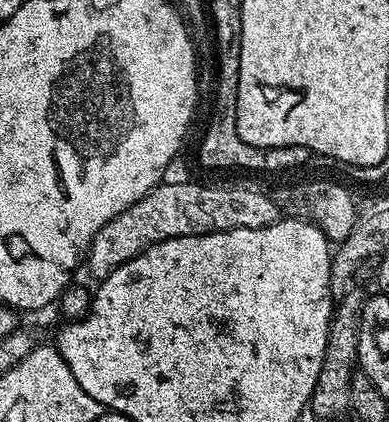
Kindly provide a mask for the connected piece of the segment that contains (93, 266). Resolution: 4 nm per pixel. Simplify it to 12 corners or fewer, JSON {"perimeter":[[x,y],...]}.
{"perimeter":[[158,184],[87,249],[102,279],[165,239],[280,220],[270,192]]}

